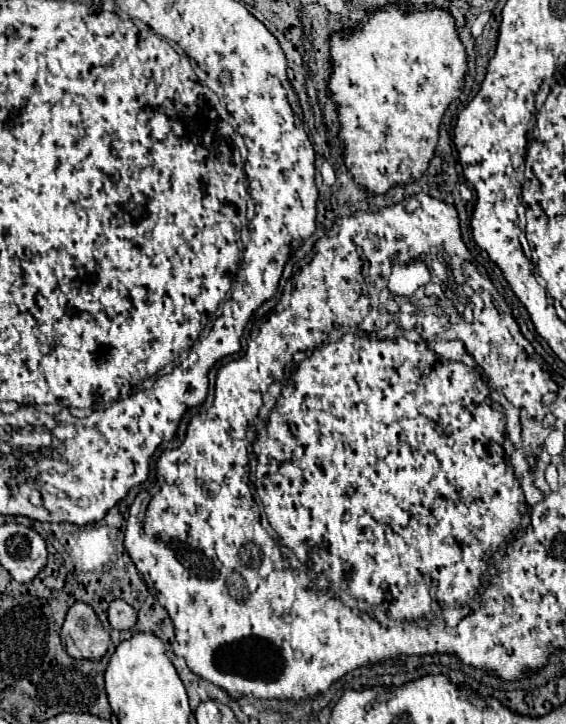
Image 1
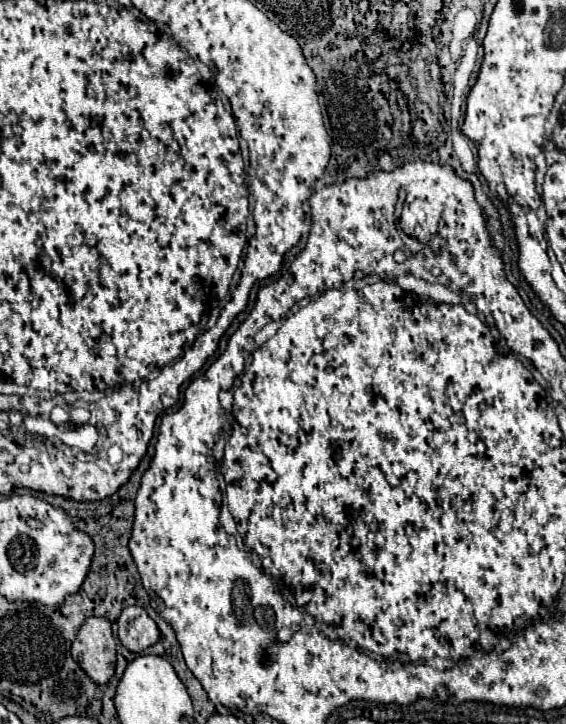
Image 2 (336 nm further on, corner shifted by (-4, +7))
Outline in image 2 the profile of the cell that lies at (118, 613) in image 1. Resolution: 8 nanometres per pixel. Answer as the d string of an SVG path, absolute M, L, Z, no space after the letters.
M127 606L121 612L117 626L119 626L117 636L121 644L133 654L143 652L145 648L153 646L159 640L157 624L149 618L149 614L141 606Z

